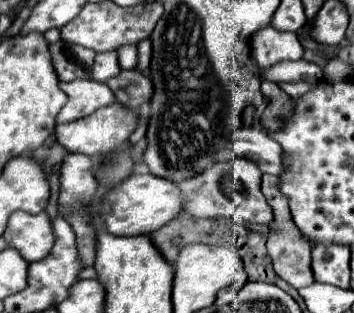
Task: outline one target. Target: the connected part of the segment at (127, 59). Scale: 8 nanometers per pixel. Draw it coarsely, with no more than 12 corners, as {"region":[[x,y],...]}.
{"region":[[136,47],[118,49],[120,69],[136,69]]}

